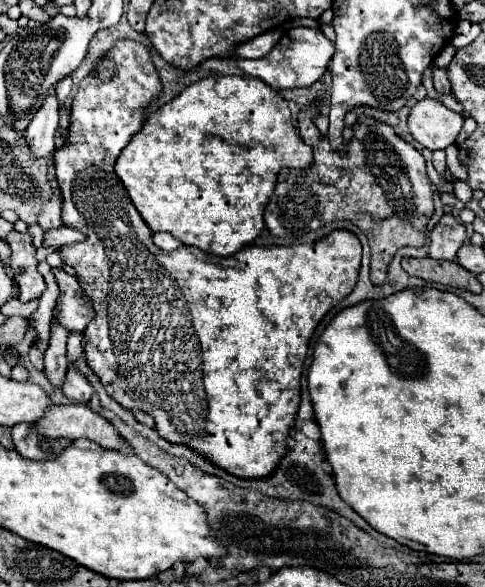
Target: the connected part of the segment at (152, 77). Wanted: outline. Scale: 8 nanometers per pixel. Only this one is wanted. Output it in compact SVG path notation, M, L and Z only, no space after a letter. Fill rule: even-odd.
M130 39L116 41L114 47L110 47L106 51L106 57L110 61L114 61L114 69L116 69L114 79L112 81L100 81L98 77L88 75L78 85L78 91L72 99L68 143L62 149L56 149L56 153L54 153L58 187L60 187L62 199L64 199L62 223L66 227L78 229L86 235L86 239L82 243L64 245L64 247L58 249L58 253L62 255L62 261L68 263L70 267L74 267L76 277L82 285L82 293L84 293L84 297L90 299L90 305L96 311L96 315L90 321L88 329L84 331L84 339L82 339L86 363L100 377L106 393L114 401L118 401L124 409L144 411L144 413L152 415L154 421L156 421L158 435L162 439L166 439L168 443L186 445L192 451L196 451L198 455L202 455L206 461L210 461L212 465L216 465L216 467L224 469L226 473L236 475L240 479L266 477L268 473L272 473L272 469L276 469L276 465L280 465L280 461L284 459L284 453L288 451L286 441L290 437L290 429L294 427L294 419L296 419L296 413L298 413L298 407L300 407L300 377L302 377L302 371L304 371L304 357L308 353L308 343L310 343L318 323L322 321L322 317L334 305L338 305L344 297L348 297L352 293L356 281L358 281L360 255L362 255L360 241L358 241L356 235L352 235L348 231L334 231L332 235L316 241L314 245L292 245L292 247L248 245L232 257L210 255L210 253L204 253L198 247L182 247L178 251L168 251L168 253L158 249L152 243L152 231L140 219L140 213L132 205L122 181L114 175L114 161L118 159L118 155L126 147L126 143L142 129L142 125L146 121L144 119L144 109L162 93L162 83L160 83L160 77L158 77L158 71L154 67L154 63L152 63L150 49L144 43L130 41Z

